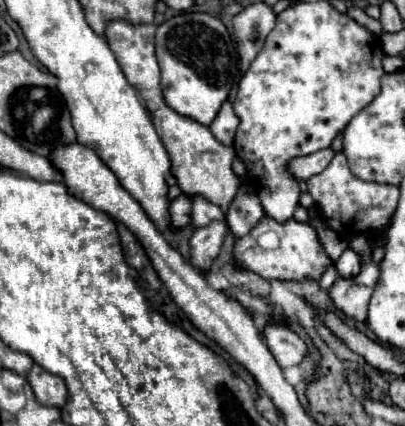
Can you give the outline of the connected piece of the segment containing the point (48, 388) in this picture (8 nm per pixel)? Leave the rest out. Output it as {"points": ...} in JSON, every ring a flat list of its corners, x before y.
{"points":[[33,364,33,368,27,374,27,382,31,384,35,398,45,406,61,408,67,400,67,388,63,378,45,372,41,366]]}

